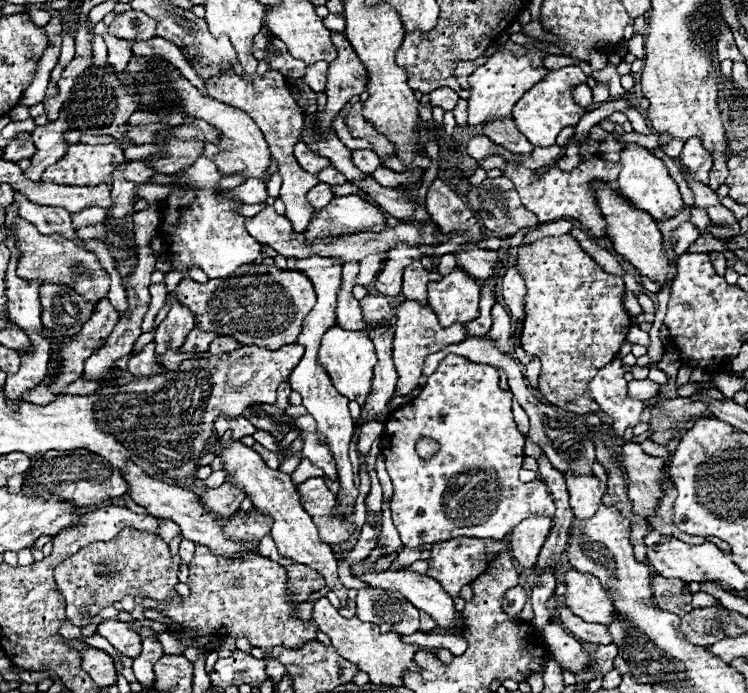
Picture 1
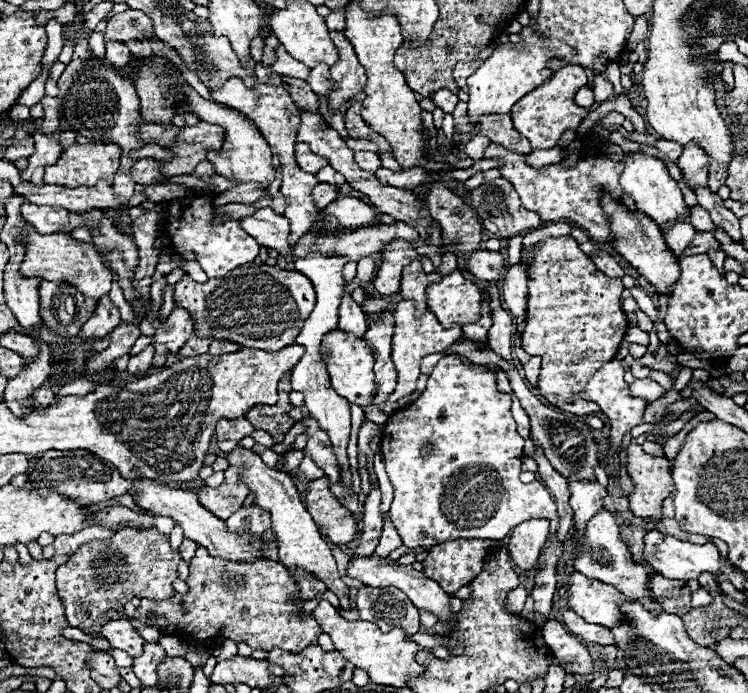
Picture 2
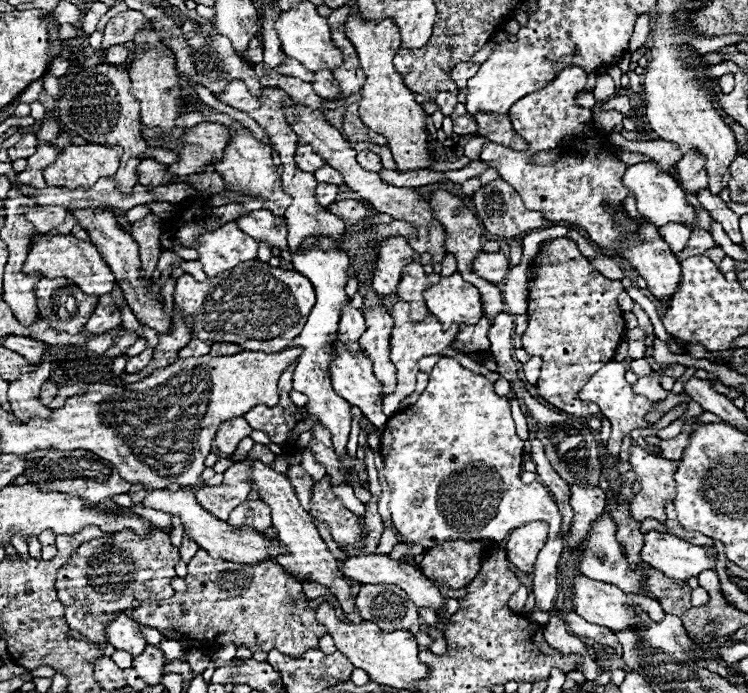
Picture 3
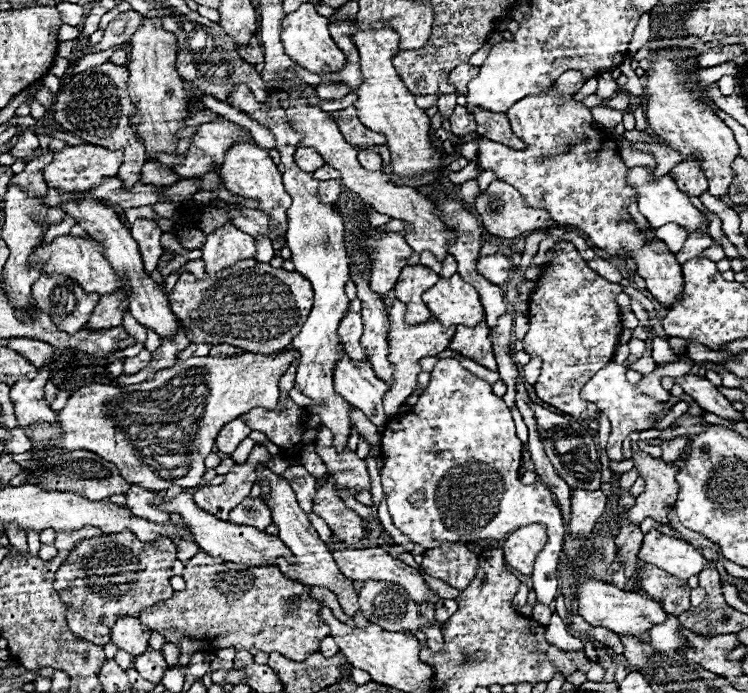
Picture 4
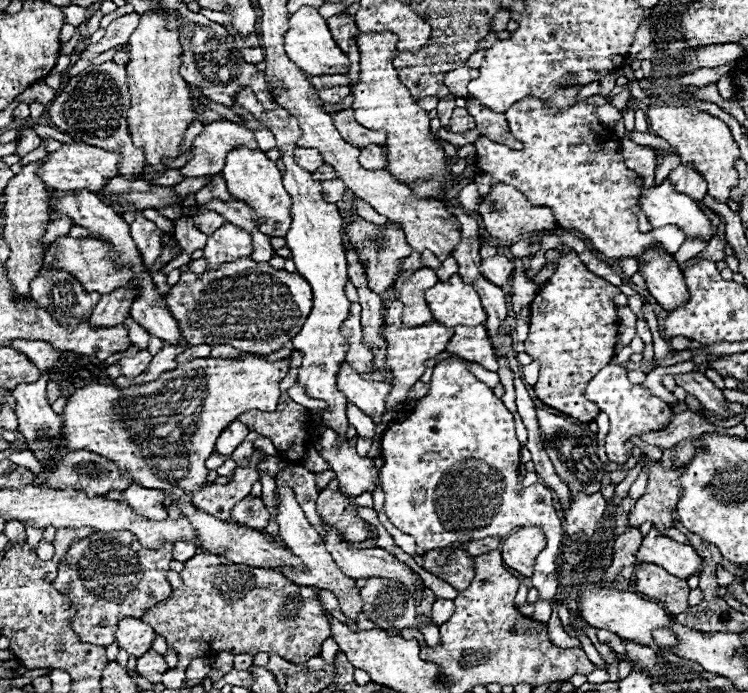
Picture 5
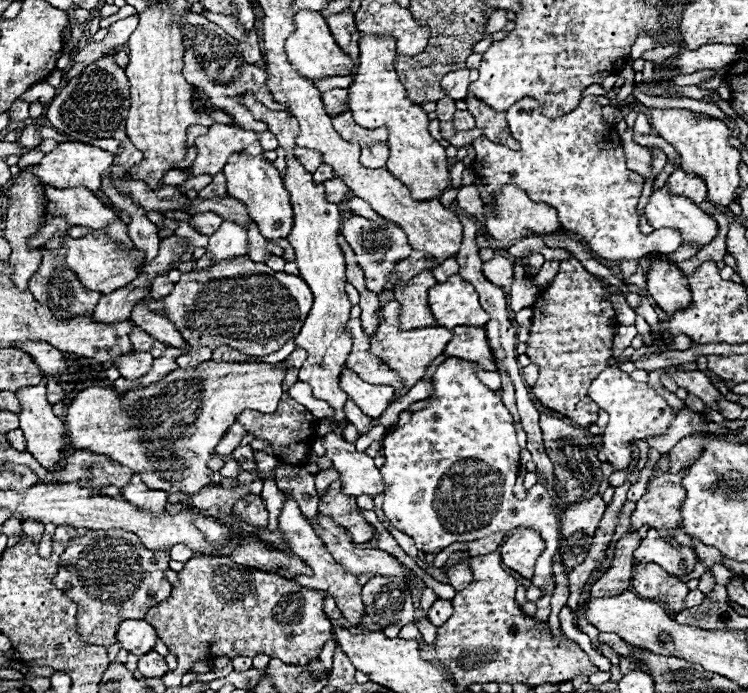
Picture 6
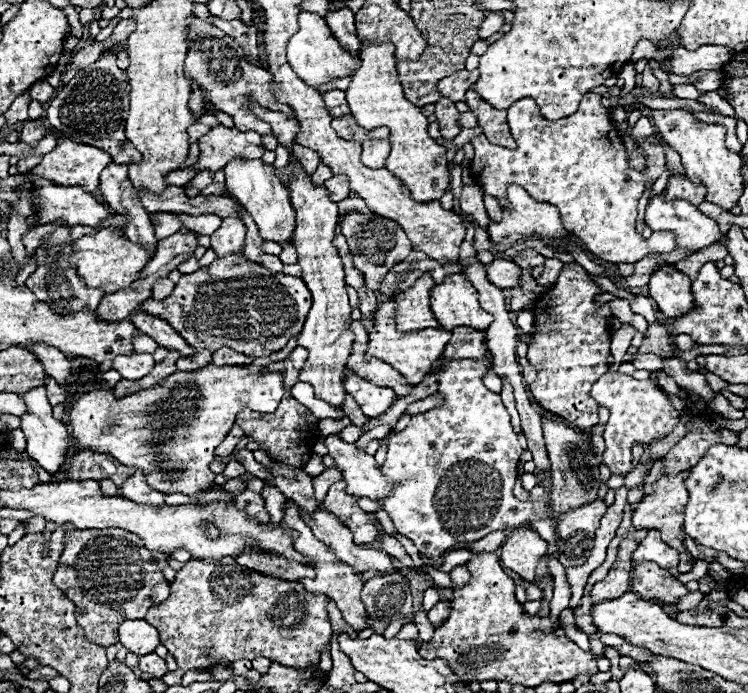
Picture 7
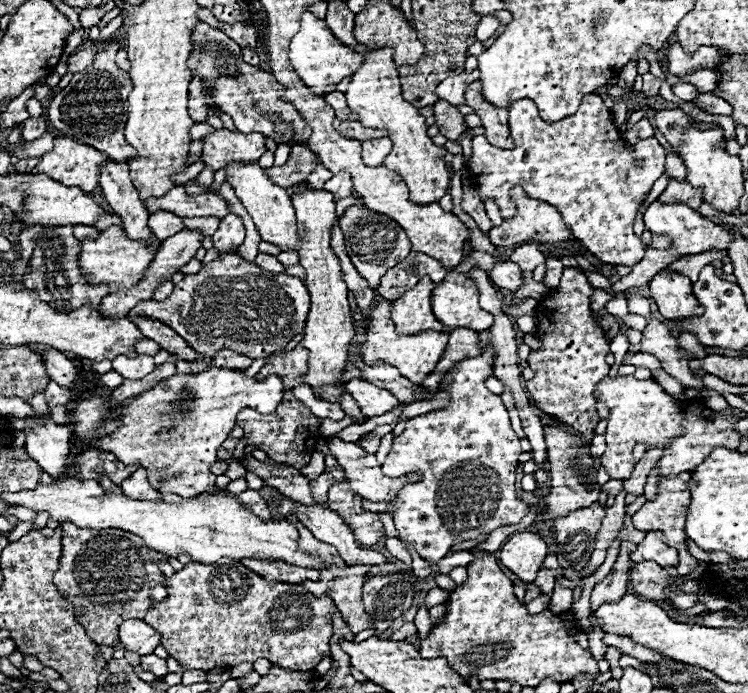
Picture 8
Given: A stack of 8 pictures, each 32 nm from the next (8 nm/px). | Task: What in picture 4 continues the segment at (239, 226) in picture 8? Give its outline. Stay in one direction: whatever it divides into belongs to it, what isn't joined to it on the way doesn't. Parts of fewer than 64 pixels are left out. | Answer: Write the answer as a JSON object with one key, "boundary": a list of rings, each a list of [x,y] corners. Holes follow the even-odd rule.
{"boundary":[[[228,222],[222,228],[206,234],[200,252],[206,266],[206,274],[216,274],[234,266],[240,260],[254,258],[256,242],[252,236],[244,234],[234,224]]]}

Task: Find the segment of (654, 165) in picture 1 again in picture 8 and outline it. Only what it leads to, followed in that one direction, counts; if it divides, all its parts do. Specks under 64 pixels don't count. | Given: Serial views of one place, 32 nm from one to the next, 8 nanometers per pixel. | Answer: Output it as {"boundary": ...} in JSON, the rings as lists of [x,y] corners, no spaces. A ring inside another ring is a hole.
{"boundary":[[[654,200],[646,212],[644,212],[644,226],[652,234],[668,234],[672,238],[672,252],[680,254],[700,254],[712,248],[728,248],[732,238],[730,232],[722,230],[716,222],[704,218],[698,210],[692,210],[684,202],[674,202],[674,204],[662,204],[660,200]]]}

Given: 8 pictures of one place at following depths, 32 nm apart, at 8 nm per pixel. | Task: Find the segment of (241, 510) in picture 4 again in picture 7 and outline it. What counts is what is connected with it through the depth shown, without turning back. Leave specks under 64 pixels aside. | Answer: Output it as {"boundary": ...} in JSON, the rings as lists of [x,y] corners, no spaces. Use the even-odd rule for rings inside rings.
{"boundary":[[[246,490],[242,492],[238,498],[236,498],[236,506],[238,510],[250,514],[250,518],[254,518],[256,522],[270,522],[270,516],[264,508],[264,500],[260,494],[252,492],[252,490]]]}

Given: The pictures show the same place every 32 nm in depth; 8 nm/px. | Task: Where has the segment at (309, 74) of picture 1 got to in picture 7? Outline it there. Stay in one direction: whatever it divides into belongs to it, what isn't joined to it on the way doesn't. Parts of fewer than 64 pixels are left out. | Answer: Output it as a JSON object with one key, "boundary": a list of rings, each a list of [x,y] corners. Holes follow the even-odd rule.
{"boundary":[[[330,90],[330,92],[324,92],[322,94],[324,102],[326,102],[326,108],[334,114],[334,116],[342,116],[342,114],[348,114],[348,106],[346,106],[346,92],[344,90]]]}

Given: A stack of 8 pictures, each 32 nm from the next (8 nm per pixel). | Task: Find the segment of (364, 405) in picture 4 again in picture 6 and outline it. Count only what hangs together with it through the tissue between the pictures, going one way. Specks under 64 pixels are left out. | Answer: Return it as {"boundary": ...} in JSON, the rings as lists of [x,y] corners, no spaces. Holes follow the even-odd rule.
{"boundary":[[[344,368],[340,374],[340,388],[348,394],[350,400],[370,418],[378,420],[380,414],[388,408],[388,400],[394,394],[392,386],[368,384],[350,368]]]}

